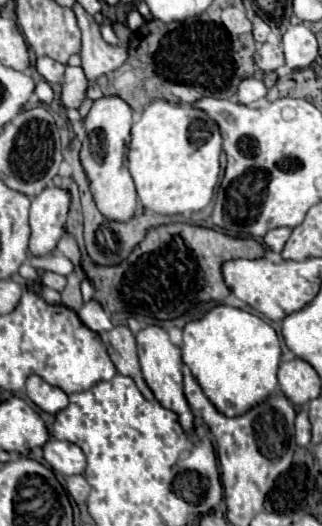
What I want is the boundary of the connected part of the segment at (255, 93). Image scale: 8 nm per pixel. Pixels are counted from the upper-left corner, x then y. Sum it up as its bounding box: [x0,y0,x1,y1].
[236,78,268,104]

